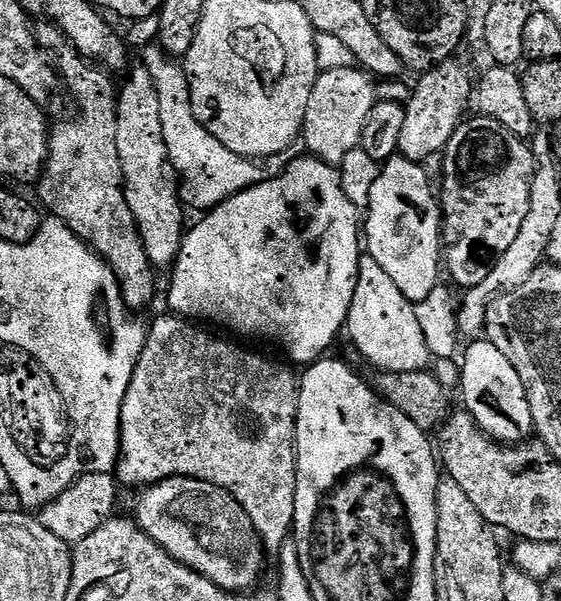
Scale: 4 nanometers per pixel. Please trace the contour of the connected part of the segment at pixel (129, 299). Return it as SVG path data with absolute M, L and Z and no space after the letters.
M42 24L42 27L37 27L36 37L42 53L58 71L64 86L70 89L70 94L74 97L74 106L78 109L78 115L75 118L70 118L67 122L53 123L46 164L36 178L39 198L37 201L43 207L46 205L53 217L58 218L72 232L83 238L94 254L106 262L108 268L115 274L119 288L122 290L124 304L131 311L138 312L136 310L144 309L154 298L156 267L153 262L148 260L144 240L140 236L138 225L132 216L132 208L128 208L126 192L122 189L120 152L116 152L116 124L118 123L116 82L114 86L113 80L110 79L113 77L97 62L83 58L57 26Z

